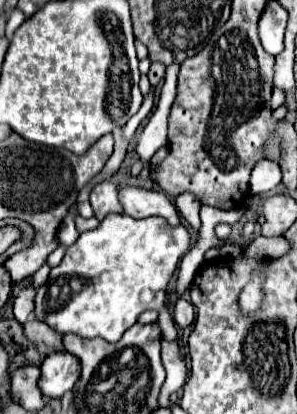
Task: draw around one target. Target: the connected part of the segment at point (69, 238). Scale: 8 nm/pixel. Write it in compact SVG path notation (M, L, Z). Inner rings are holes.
M70 211L66 215L66 219L64 219L64 223L58 229L58 241L60 241L60 245L68 247L68 245L72 245L78 239L78 235L80 235L80 231L76 229L76 225L74 225L74 213Z

